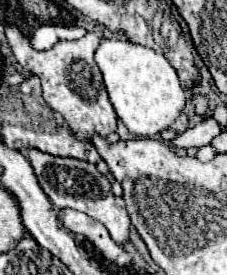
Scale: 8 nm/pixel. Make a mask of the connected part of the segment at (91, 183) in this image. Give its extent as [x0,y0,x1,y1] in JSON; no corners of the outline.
[28,149,130,245]

